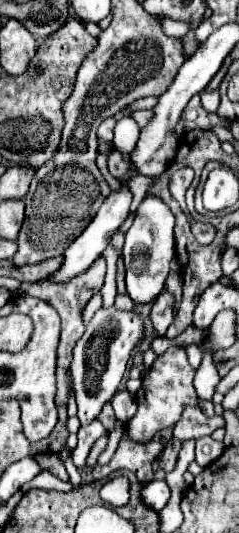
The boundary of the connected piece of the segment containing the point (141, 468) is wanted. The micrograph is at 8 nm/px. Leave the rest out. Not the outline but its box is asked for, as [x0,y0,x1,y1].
[93,434,163,482]

